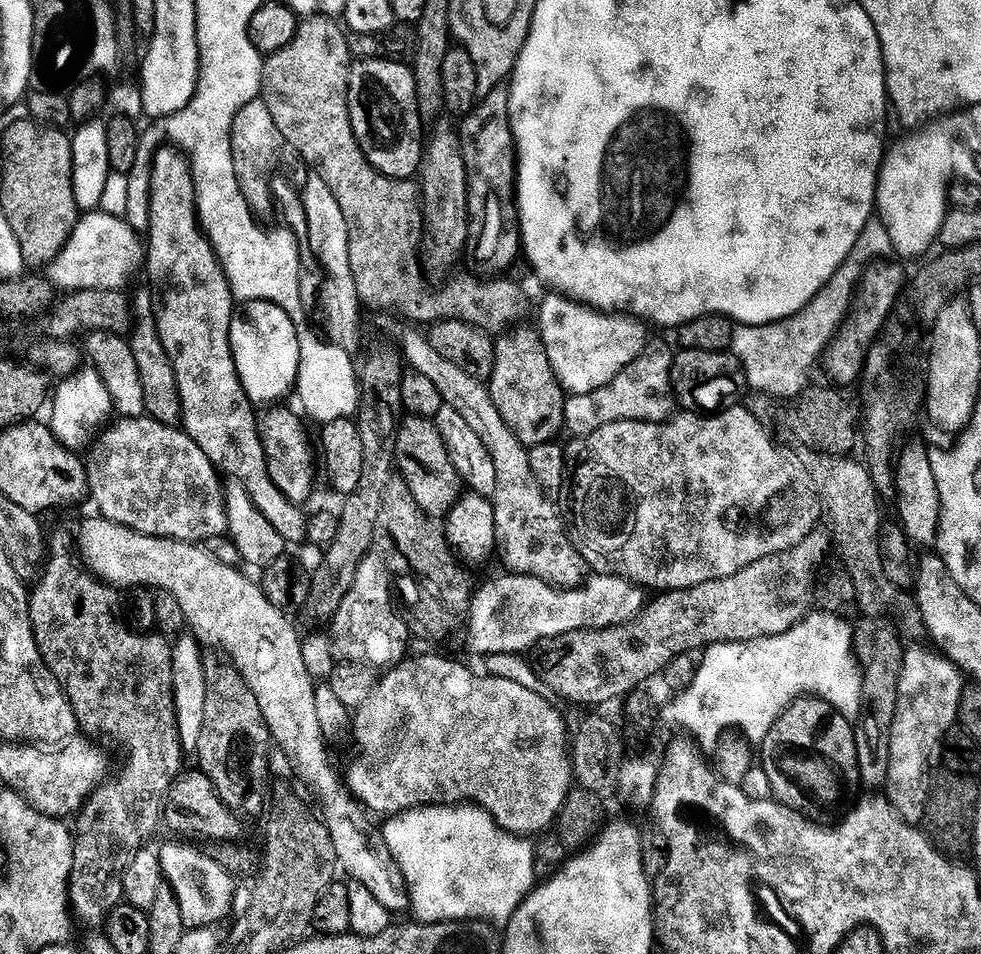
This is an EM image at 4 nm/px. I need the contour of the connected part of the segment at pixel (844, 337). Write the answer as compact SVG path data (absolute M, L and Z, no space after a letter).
M877 259L864 270L864 275L859 281L855 297L851 303L851 311L844 320L842 327L832 337L831 343L822 356L822 366L828 371L828 376L833 385L855 385L861 379L868 352L881 337L888 323L888 315L896 304L896 299L901 299L906 288L904 268L900 264L890 264L887 259Z

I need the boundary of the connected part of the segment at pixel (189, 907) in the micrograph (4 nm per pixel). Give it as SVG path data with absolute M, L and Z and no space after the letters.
M182 843L186 844L168 844L159 849L163 879L173 888L185 929L211 929L212 924L222 923L231 914L237 881L213 855L191 848L191 843Z

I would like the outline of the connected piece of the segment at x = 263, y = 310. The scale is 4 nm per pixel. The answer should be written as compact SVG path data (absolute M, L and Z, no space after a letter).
M250 300L244 308L232 317L230 342L234 362L242 386L253 406L272 404L283 396L292 396L298 370L300 369L300 351L298 350L298 330L290 322L290 314L268 300Z

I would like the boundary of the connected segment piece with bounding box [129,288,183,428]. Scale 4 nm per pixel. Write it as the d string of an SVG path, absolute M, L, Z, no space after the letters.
M146 289L142 291L138 300L134 302L140 307L135 309L135 324L129 339L131 353L138 365L139 377L142 380L143 404L147 417L156 420L160 425L168 425L171 428L179 427L183 421L181 414L181 395L178 392L177 375L171 358L166 354L165 347L162 346L159 323L154 305L153 293Z

